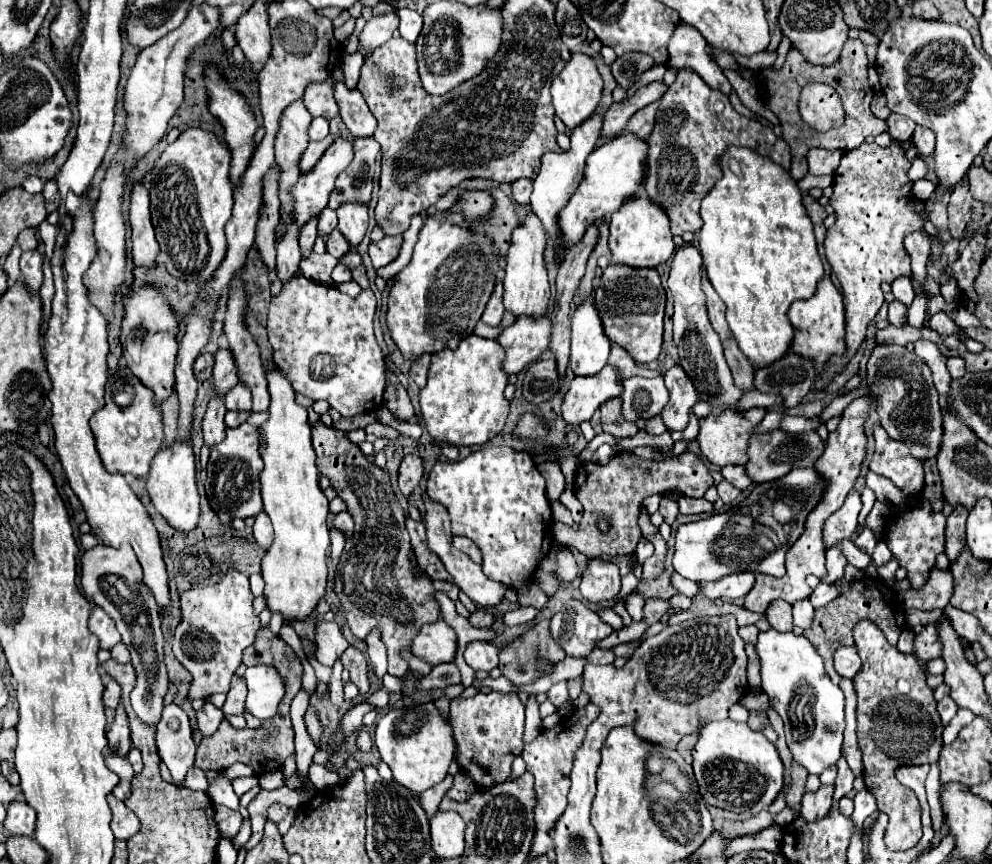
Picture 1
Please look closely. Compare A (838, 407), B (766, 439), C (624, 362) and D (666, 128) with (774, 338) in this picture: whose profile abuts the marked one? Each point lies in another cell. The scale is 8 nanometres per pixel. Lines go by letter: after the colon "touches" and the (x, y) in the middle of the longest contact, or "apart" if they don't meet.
A: apart
B: apart
C: apart
D: touches (722, 172)

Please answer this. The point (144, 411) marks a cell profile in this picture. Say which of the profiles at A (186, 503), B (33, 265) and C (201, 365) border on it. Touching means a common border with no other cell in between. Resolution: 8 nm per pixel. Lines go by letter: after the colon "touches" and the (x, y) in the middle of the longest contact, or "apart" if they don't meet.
A: touches (152, 460)
B: apart
C: apart

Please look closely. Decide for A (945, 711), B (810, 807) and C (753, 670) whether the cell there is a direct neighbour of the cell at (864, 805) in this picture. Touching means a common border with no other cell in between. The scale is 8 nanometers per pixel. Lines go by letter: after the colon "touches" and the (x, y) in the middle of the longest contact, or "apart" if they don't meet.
A: apart
B: apart
C: apart

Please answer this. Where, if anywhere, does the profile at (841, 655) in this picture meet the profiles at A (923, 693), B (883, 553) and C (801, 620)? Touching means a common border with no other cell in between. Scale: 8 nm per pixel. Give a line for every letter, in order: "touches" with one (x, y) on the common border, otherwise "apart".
A: touches (859, 658)
B: apart
C: apart

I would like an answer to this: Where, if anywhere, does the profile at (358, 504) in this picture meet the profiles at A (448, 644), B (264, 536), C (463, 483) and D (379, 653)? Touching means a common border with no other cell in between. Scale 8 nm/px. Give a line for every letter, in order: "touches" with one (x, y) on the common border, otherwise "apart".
A: touches (421, 627)
B: apart
C: apart
D: touches (383, 644)

